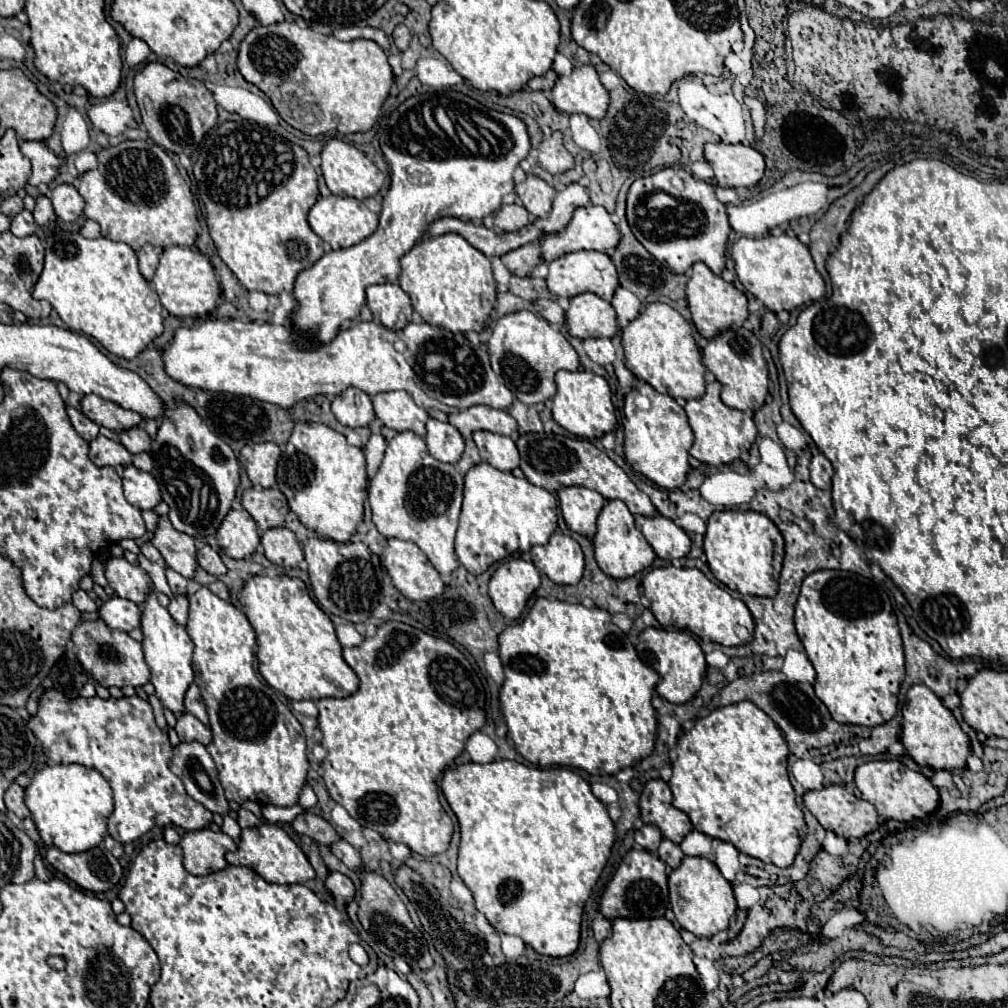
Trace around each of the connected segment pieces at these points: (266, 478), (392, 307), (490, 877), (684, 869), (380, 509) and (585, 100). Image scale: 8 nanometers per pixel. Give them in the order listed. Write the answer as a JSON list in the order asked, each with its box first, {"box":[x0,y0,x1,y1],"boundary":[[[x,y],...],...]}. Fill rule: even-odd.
[{"box":[239,442,279,488],"boundary":[[[259,442],[243,446],[239,462],[245,466],[249,480],[255,486],[271,488],[275,484],[275,470],[279,462],[279,446],[273,442]]]},{"box":[367,284,411,328],"boundary":[[[371,284],[367,286],[367,306],[373,312],[373,318],[387,328],[395,328],[399,314],[405,314],[411,320],[411,302],[399,284]]]},{"box":[441,760,615,958],"boundary":[[[493,760],[489,764],[457,764],[445,770],[443,780],[441,780],[441,792],[447,798],[451,810],[455,812],[459,820],[459,830],[461,830],[461,844],[459,844],[459,862],[457,862],[457,872],[461,880],[467,884],[475,898],[475,908],[489,920],[489,924],[503,934],[513,934],[519,936],[527,946],[531,946],[535,952],[561,958],[569,956],[577,950],[579,946],[579,932],[581,932],[581,916],[583,916],[583,906],[585,900],[591,894],[591,888],[595,886],[597,878],[601,876],[605,862],[611,854],[611,846],[615,840],[615,826],[613,820],[607,814],[607,806],[593,796],[589,784],[575,774],[569,768],[535,768],[535,766],[525,766],[515,760]]]},{"box":[669,856,737,936],"boundary":[[[685,856],[681,866],[669,872],[669,898],[677,922],[695,936],[711,936],[727,930],[737,912],[733,886],[723,878],[719,868],[701,856]]]},{"box":[369,432,463,582],"boundary":[[[399,432],[389,440],[379,472],[369,482],[369,504],[373,522],[385,538],[399,538],[415,542],[439,570],[445,582],[457,570],[459,560],[453,548],[459,526],[463,500],[463,476],[453,464],[435,460],[423,438],[413,432]]]},{"box":[551,64,609,120],"boundary":[[[591,64],[573,68],[569,76],[559,76],[551,94],[553,106],[565,114],[579,112],[601,120],[609,108],[609,94]]]}]

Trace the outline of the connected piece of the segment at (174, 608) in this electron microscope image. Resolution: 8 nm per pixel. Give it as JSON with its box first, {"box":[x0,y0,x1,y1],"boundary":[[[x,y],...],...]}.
{"box":[167,594,189,626],"boundary":[[[175,594],[171,598],[171,604],[167,606],[169,614],[175,618],[175,622],[179,622],[181,626],[185,626],[187,622],[187,608],[189,608],[189,600],[185,594]]]}

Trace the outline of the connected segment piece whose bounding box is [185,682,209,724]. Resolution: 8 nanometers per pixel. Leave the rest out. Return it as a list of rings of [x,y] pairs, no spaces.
[[[193,682],[193,684],[187,688],[187,692],[185,692],[185,708],[187,708],[191,714],[195,714],[203,724],[209,724],[209,722],[207,722],[205,704],[203,704],[203,700],[201,700],[201,694],[199,694],[199,688],[197,688],[195,682]]]

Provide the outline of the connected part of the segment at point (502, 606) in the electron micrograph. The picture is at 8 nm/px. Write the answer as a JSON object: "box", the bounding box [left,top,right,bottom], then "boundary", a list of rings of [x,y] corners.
{"box":[489,558,541,620],"boundary":[[[511,558],[499,564],[489,580],[489,596],[495,608],[509,620],[517,620],[529,596],[541,586],[541,574],[533,562]]]}

